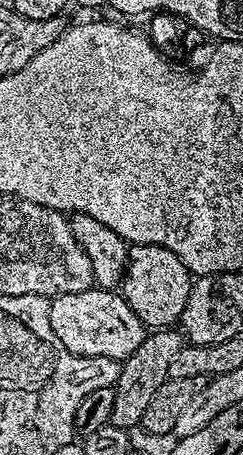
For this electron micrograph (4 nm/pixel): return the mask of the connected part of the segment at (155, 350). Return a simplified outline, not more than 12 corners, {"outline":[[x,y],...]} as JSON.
{"outline":[[155,329],[122,360],[114,427],[142,424],[185,339]]}

